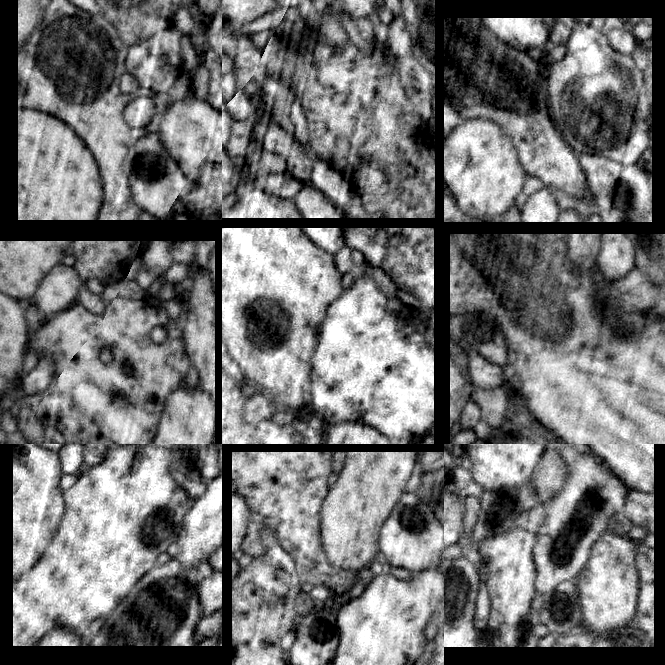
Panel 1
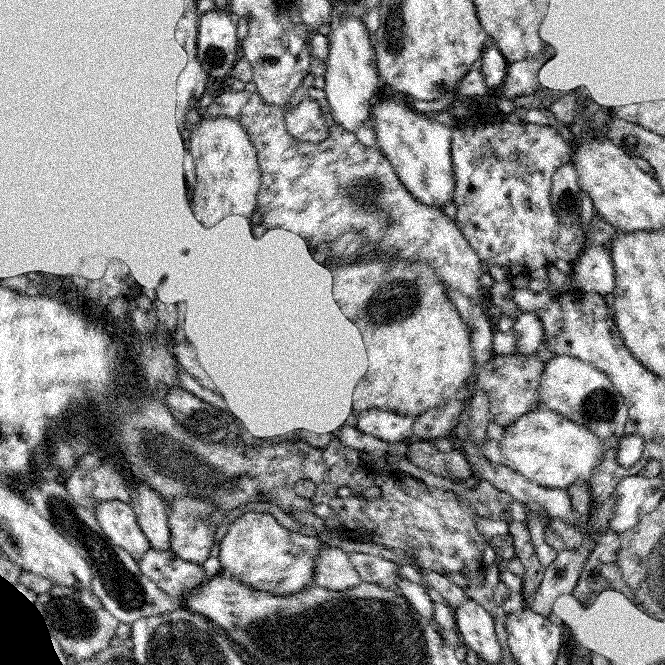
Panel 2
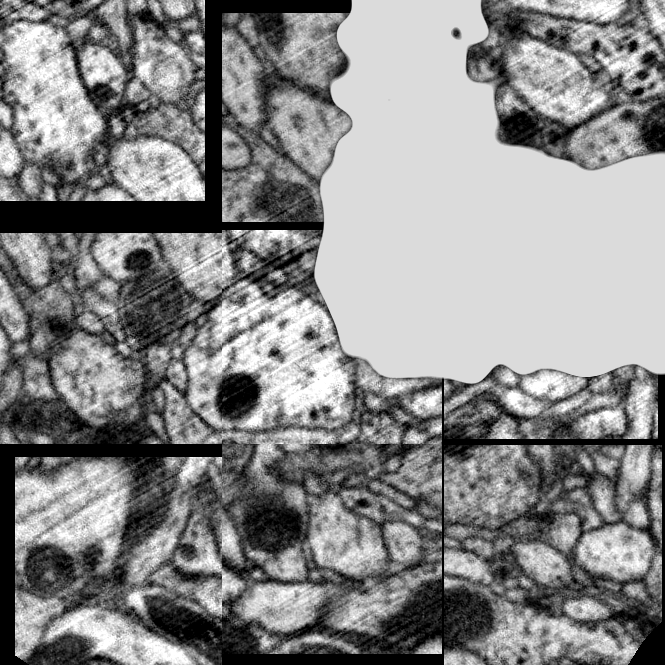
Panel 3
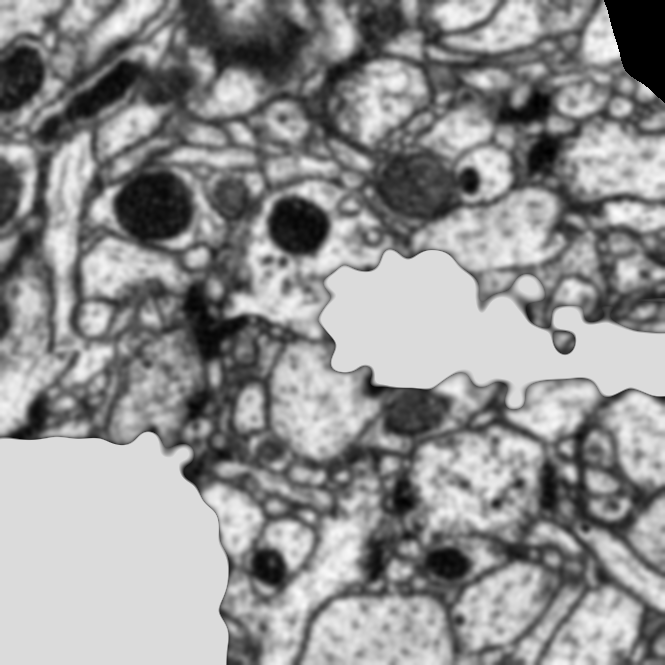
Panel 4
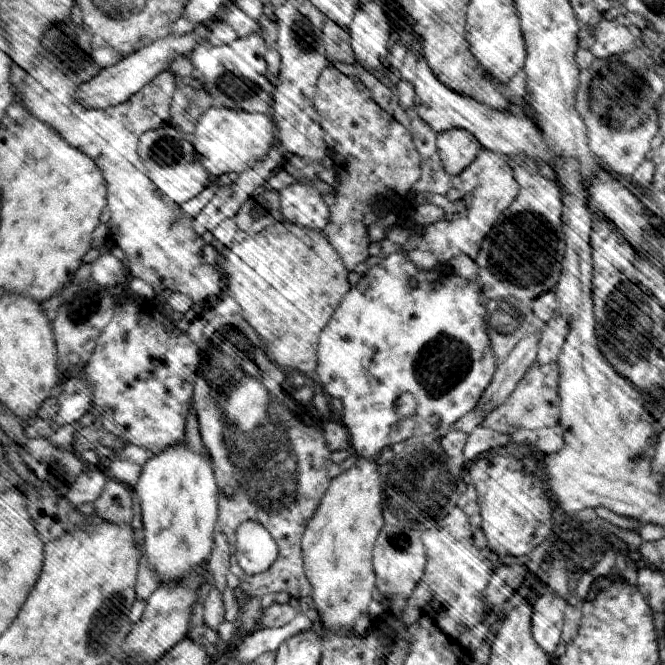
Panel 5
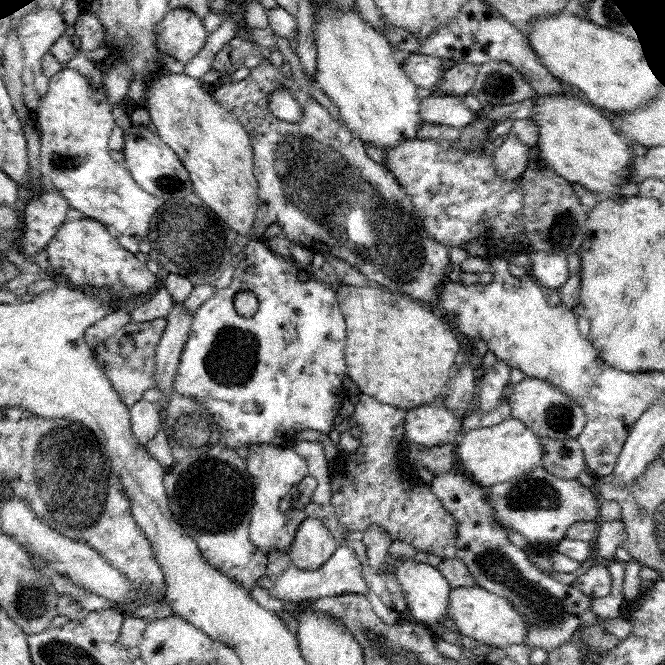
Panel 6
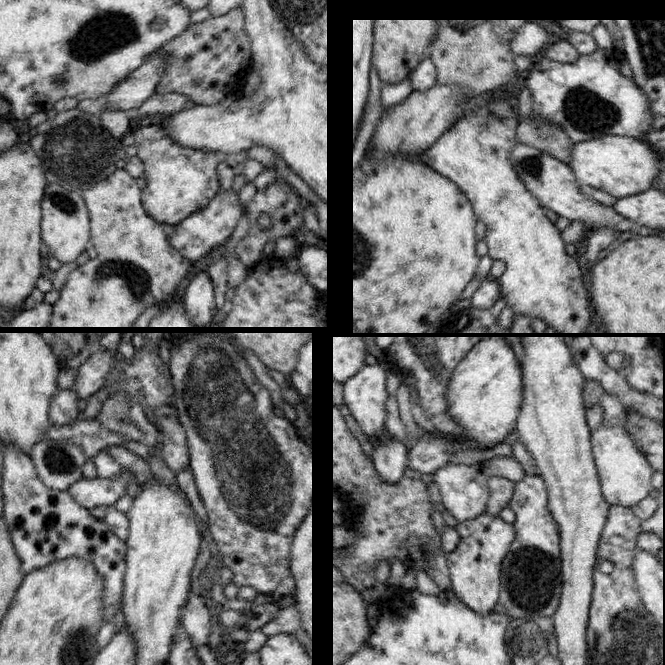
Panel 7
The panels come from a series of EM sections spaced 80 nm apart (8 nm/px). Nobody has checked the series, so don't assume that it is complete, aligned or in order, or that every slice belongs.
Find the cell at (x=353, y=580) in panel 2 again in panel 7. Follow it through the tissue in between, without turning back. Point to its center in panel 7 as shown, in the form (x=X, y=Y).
(x=464, y=490)

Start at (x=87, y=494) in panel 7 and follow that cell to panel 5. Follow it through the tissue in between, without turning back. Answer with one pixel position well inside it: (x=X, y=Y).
(x=85, y=490)

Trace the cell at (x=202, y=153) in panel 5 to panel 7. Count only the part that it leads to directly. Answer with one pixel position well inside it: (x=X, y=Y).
(x=623, y=166)

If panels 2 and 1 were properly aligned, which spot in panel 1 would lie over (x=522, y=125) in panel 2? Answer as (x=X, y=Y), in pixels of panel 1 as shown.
(x=62, y=430)

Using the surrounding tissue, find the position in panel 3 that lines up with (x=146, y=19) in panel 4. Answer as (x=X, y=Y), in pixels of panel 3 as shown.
(x=112, y=620)

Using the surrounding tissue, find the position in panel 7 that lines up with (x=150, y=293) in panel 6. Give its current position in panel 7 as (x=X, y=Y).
(x=149, y=119)

